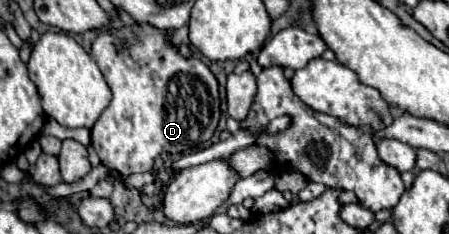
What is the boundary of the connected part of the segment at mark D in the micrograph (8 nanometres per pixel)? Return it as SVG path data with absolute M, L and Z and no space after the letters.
M147 23L103 31L93 43L91 57L103 71L113 93L111 103L91 129L91 143L105 167L111 167L125 177L131 173L145 173L151 171L157 155L191 153L215 133L219 123L219 85L215 75L205 63L189 63L175 47L169 47L163 31Z

